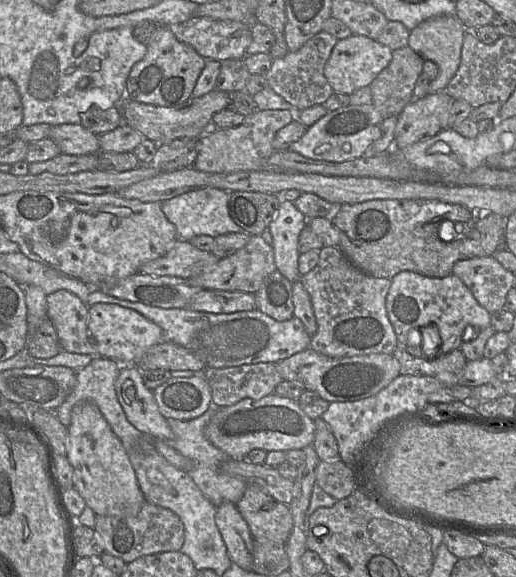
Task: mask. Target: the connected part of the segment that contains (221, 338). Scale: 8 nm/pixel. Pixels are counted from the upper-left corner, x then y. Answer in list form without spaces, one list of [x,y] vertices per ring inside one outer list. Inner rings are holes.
[[[92,289],[86,304],[91,306],[96,303],[117,304],[140,313],[162,329],[164,341],[186,348],[200,359],[206,368],[228,368],[262,362],[278,363],[310,348],[311,336],[298,318],[277,321],[258,309],[222,314],[198,312],[187,308],[163,309],[122,300],[100,289]]]

